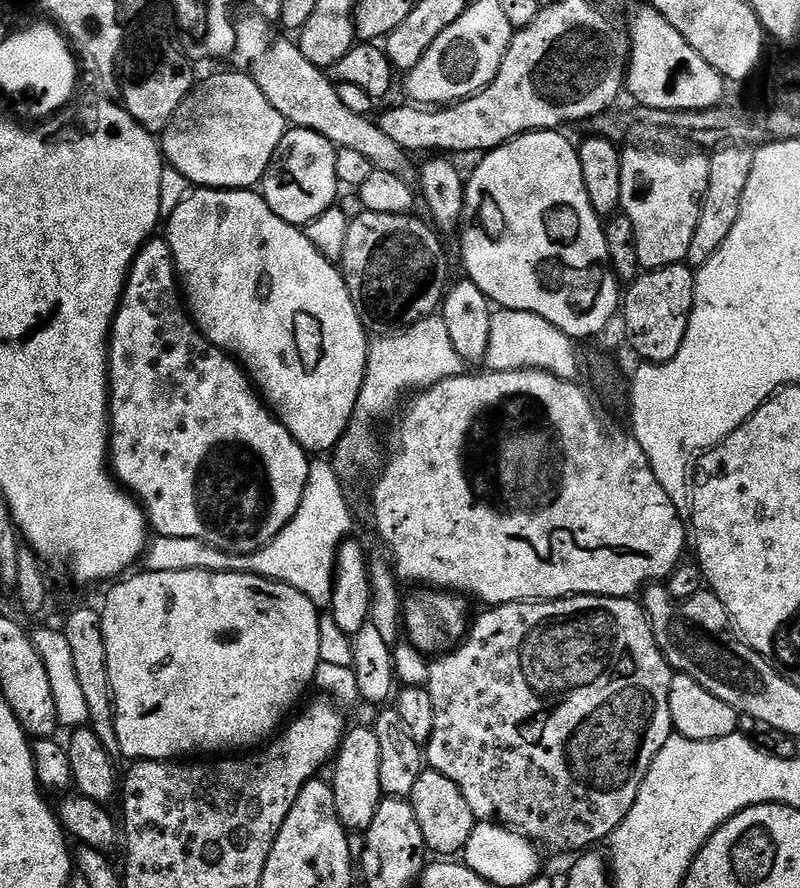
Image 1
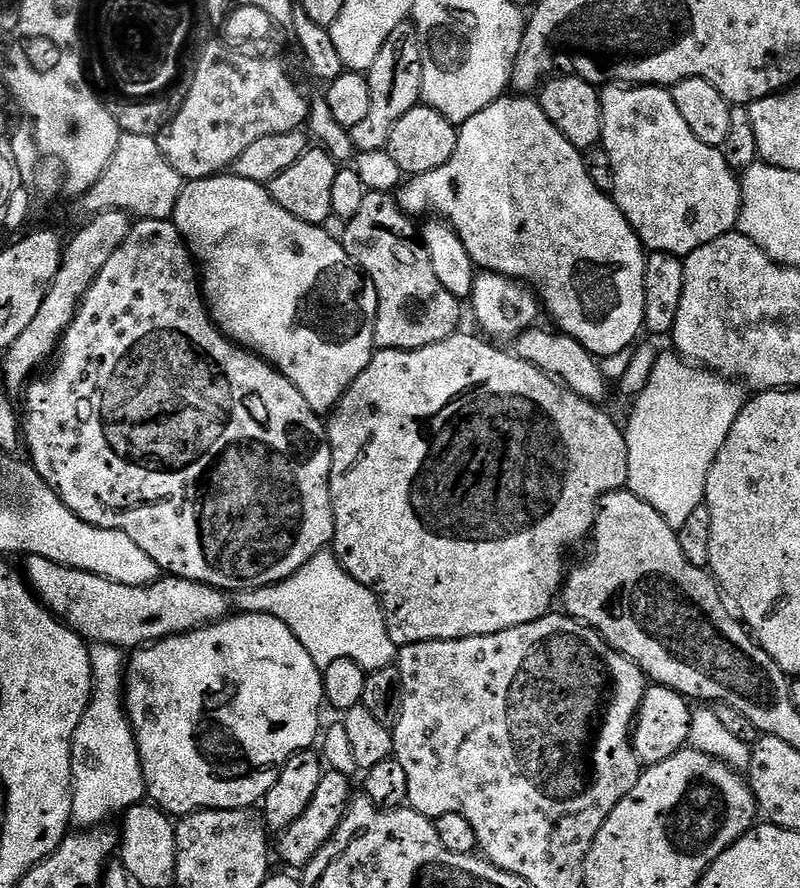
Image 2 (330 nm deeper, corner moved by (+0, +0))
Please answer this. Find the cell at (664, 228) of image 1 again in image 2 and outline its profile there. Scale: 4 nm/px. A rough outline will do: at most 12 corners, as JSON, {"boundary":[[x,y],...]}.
{"boundary":[[664,86],[601,91],[610,193],[649,253],[737,227],[723,151]]}

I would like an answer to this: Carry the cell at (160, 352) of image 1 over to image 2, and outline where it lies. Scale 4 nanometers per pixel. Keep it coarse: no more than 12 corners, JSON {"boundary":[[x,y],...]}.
{"boundary":[[136,220],[22,406],[82,522],[228,594],[331,545],[325,421]]}

